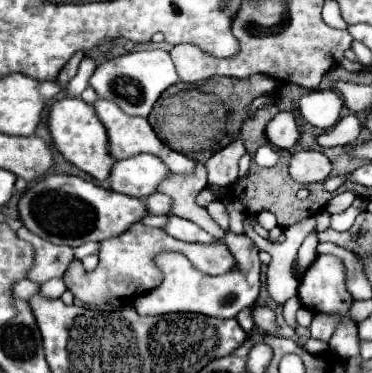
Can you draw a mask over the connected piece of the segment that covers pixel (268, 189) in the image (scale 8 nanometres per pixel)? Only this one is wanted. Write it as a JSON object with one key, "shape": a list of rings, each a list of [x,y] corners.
{"shape":[[[281,150],[279,152],[279,162],[273,168],[261,168],[255,162],[251,162],[249,174],[245,176],[243,182],[237,184],[237,190],[235,190],[235,186],[229,190],[229,198],[243,202],[245,208],[247,208],[247,212],[261,212],[261,210],[273,212],[277,216],[279,228],[287,228],[287,226],[291,226],[291,224],[295,224],[295,222],[299,222],[299,220],[303,220],[307,216],[317,214],[325,206],[327,194],[325,194],[325,190],[323,190],[321,184],[313,184],[311,186],[311,196],[307,200],[295,200],[295,192],[299,188],[303,188],[303,186],[297,184],[297,182],[293,182],[293,178],[289,176],[289,170],[287,170],[289,158],[291,158],[291,152],[289,150]]]}

